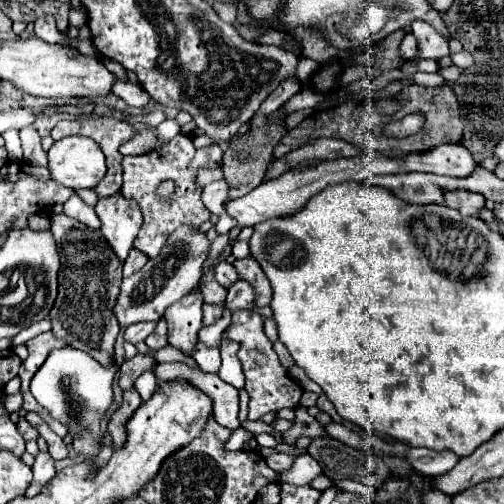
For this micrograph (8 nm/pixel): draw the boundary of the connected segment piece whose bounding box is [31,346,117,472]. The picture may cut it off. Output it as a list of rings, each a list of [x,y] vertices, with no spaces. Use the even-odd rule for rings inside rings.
[[[65,346],[65,348],[51,350],[47,360],[43,362],[43,366],[37,370],[37,374],[31,380],[31,394],[35,396],[35,400],[51,414],[51,418],[59,420],[61,424],[65,424],[69,428],[69,434],[73,436],[71,448],[77,454],[81,454],[87,462],[91,462],[91,470],[93,472],[101,470],[109,462],[111,452],[113,452],[111,446],[103,446],[101,420],[109,412],[109,408],[111,408],[113,400],[115,400],[113,398],[115,372],[117,372],[117,368],[101,366],[87,352],[75,350],[71,346]],[[65,376],[71,378],[73,400],[77,400],[81,404],[81,418],[71,418],[73,408],[67,404],[67,400],[71,400],[71,396],[63,390],[63,378]]]

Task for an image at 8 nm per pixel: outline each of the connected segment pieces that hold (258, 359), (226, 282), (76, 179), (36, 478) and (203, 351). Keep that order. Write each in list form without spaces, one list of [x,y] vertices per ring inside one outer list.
[[[249,310],[233,312],[231,324],[225,330],[225,338],[241,344],[237,356],[241,360],[243,374],[245,374],[245,390],[249,392],[249,418],[251,420],[259,420],[263,414],[273,412],[273,410],[299,406],[303,388],[295,380],[291,380],[287,370],[281,366],[281,362],[273,350],[273,344],[269,342],[269,338],[263,332],[261,316],[255,316]]]
[[[219,262],[219,264],[215,266],[213,274],[215,274],[215,280],[217,280],[223,288],[229,288],[233,282],[237,282],[237,272],[235,272],[233,264],[229,264],[229,262]]]
[[[67,136],[57,140],[49,152],[51,180],[73,188],[93,188],[105,174],[105,154],[87,136]]]
[[[39,452],[39,456],[35,458],[35,464],[33,464],[33,482],[25,492],[27,496],[39,494],[47,486],[47,482],[55,476],[53,462],[55,460],[49,456],[49,452]]]
[[[201,342],[197,344],[195,348],[195,354],[193,354],[195,362],[199,364],[199,368],[207,374],[217,374],[219,368],[221,368],[221,356],[219,356],[219,348],[207,348],[203,346]]]

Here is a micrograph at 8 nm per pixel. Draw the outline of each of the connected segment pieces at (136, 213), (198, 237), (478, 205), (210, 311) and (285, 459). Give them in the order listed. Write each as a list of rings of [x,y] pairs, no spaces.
[[[113,194],[111,198],[99,200],[95,212],[101,220],[101,232],[117,258],[127,258],[143,222],[141,210],[135,202],[127,202],[121,194]]]
[[[181,226],[177,228],[171,238],[167,240],[167,246],[163,246],[161,254],[151,258],[139,272],[135,272],[129,278],[123,278],[121,282],[121,292],[117,296],[113,314],[119,322],[121,328],[135,324],[135,322],[145,322],[145,320],[159,320],[167,306],[189,294],[199,278],[201,278],[201,266],[207,258],[209,252],[209,240],[205,234],[197,232],[197,228]]]
[[[445,190],[445,204],[457,208],[463,216],[477,216],[485,208],[485,198],[469,190]]]
[[[203,304],[203,324],[215,324],[221,318],[221,308],[219,306],[211,306],[211,304]]]
[[[272,454],[267,458],[267,466],[271,466],[271,469],[281,473],[293,466],[295,462],[295,456],[291,454]]]

